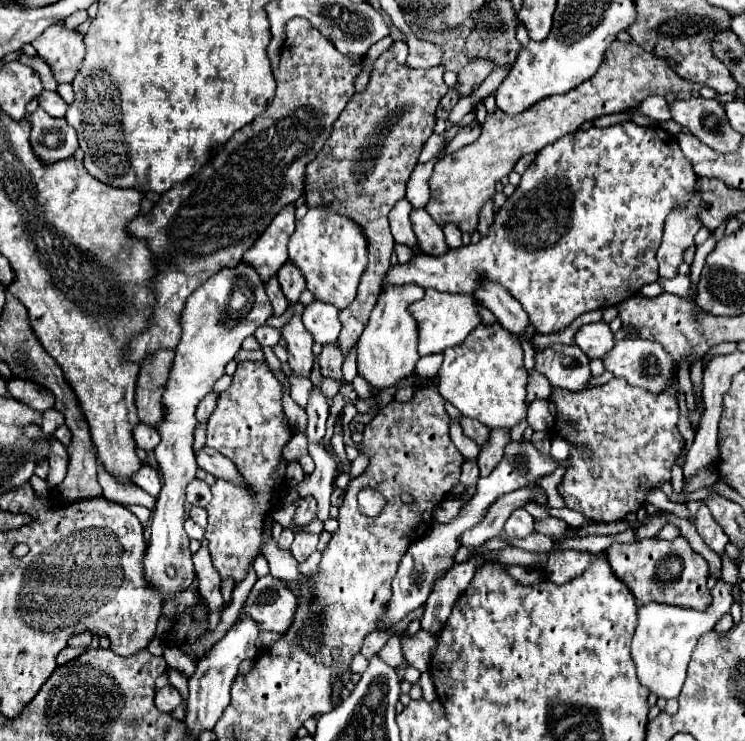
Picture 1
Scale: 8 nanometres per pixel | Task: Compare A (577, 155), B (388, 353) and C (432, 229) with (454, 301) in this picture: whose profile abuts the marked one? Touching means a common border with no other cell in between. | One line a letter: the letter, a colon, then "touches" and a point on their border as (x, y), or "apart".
A: touches (448, 291)
B: touches (416, 320)
C: apart

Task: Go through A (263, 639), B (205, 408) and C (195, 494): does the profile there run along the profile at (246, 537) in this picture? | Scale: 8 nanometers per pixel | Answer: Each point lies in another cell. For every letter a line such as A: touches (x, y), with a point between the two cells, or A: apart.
A: apart
B: touches (214, 408)
C: touches (211, 497)

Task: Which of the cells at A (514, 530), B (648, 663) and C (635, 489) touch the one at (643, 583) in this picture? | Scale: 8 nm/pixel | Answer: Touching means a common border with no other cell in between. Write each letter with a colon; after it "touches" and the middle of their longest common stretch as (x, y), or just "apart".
A: apart
B: touches (681, 606)
C: apart

